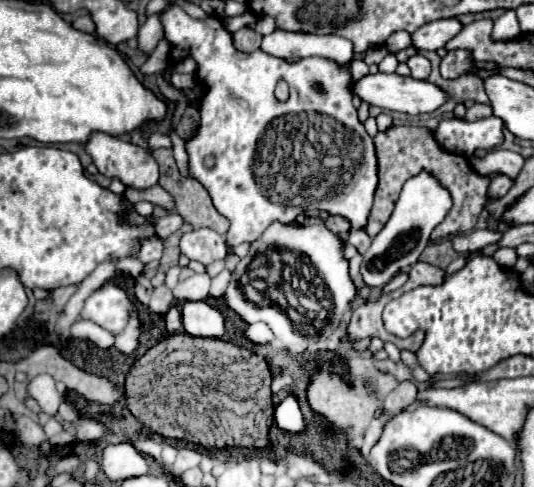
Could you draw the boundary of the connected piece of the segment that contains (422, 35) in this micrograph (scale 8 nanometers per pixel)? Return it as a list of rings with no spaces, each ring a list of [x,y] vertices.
[[[459,18],[433,20],[413,32],[413,46],[421,48],[421,50],[439,50],[453,36],[457,36],[461,32],[461,28],[463,28],[463,24],[459,22]]]

